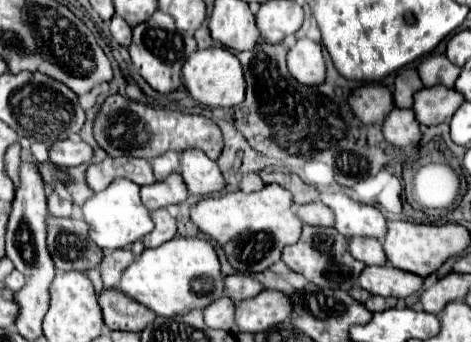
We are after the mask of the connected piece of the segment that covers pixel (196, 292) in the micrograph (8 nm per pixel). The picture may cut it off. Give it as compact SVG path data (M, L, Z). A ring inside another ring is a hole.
M176 236L158 248L144 250L122 274L120 292L140 302L156 316L188 314L190 310L204 308L212 300L224 296L224 276L212 244L204 238Z

